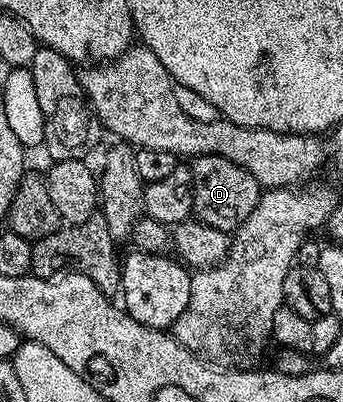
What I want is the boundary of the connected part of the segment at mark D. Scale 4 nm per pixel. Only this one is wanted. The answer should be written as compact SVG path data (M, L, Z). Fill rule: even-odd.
M201 155L190 162L189 168L193 175L194 216L209 227L234 231L250 215L253 207L257 207L261 186L245 167L237 167L237 163L229 163L229 159L221 155Z

